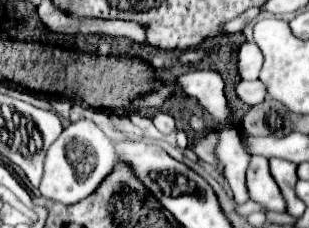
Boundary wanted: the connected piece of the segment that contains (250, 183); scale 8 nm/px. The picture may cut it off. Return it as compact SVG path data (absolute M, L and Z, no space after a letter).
M251 157L247 167L247 191L249 199L261 207L269 211L285 211L285 201L269 173L269 163L265 157Z

